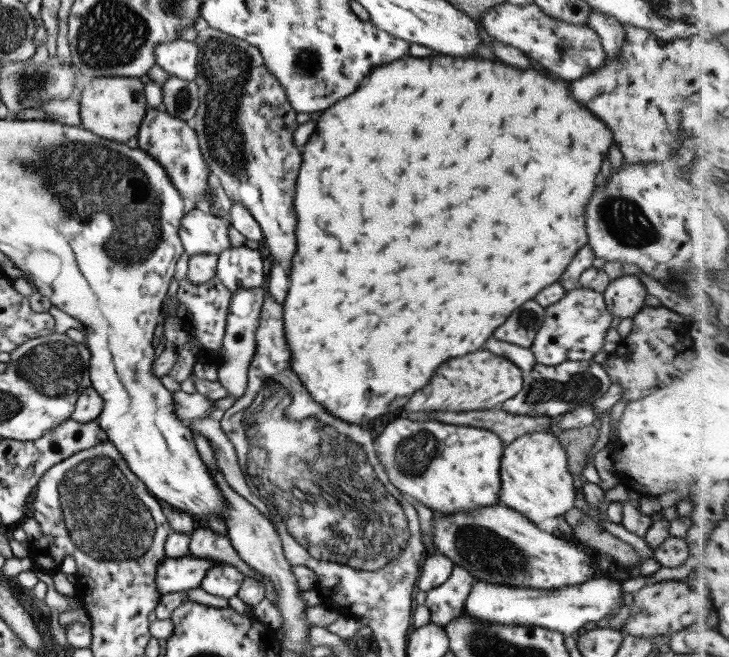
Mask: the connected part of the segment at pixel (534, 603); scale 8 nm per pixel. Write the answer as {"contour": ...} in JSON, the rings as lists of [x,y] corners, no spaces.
{"contour":[[[605,575],[595,577],[584,584],[541,591],[529,588],[505,587],[477,580],[468,593],[462,612],[477,622],[495,622],[501,626],[537,626],[568,635],[579,633],[587,622],[595,622],[603,617],[610,618],[612,611],[621,607],[620,583]]]}

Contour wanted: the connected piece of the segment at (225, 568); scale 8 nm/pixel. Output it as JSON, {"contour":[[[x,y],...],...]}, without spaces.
{"contour":[[[232,565],[212,566],[205,572],[199,588],[210,595],[228,600],[237,595],[244,578],[242,573],[238,572]]]}

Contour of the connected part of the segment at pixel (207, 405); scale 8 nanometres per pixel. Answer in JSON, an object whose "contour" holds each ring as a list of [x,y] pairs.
{"contour":[[[177,388],[171,393],[171,398],[173,398],[173,414],[181,421],[199,417],[216,417],[219,414],[213,411],[213,401],[207,400],[207,397],[197,392],[188,394]]]}

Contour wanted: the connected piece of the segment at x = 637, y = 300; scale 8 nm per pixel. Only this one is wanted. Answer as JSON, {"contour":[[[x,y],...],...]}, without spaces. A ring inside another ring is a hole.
{"contour":[[[623,275],[610,281],[602,292],[608,312],[612,317],[632,318],[644,307],[645,285],[635,275]]]}

